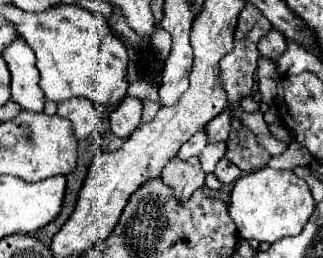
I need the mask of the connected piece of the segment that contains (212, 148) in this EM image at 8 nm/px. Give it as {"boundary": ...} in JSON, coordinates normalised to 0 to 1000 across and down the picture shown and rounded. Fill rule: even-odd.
{"boundary":[[[650,550],[625,589],[619,589],[619,636],[638,667],[656,667],[669,628],[693,605],[693,550]]]}

